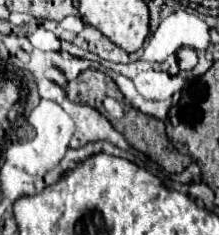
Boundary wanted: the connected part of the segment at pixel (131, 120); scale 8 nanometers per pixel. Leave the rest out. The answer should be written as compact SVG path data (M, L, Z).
M128 107L128 109L130 109L130 113L124 113L124 117L114 123L114 127L126 137L126 141L134 149L142 151L152 161L162 163L162 167L168 173L180 173L188 165L186 163L188 157L180 155L174 149L174 145L168 141L164 123L150 115L138 113L132 107Z

